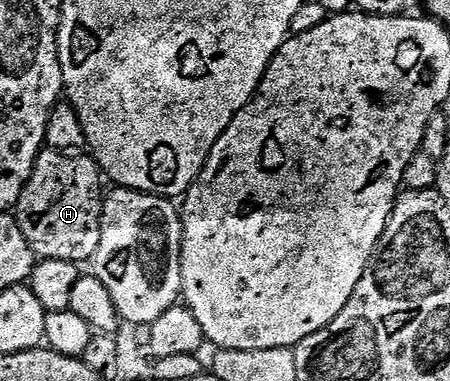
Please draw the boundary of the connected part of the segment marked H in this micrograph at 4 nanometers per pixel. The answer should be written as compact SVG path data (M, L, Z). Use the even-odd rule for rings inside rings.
M41 150L18 204L19 225L40 259L83 264L95 256L104 232L104 183L106 176L91 154Z

